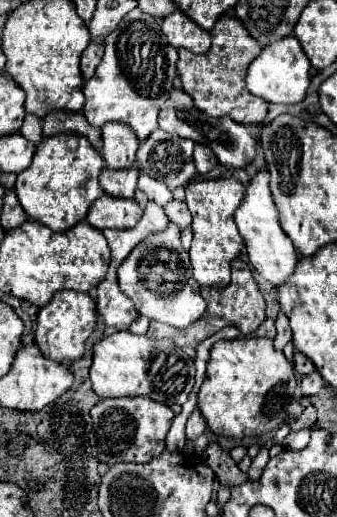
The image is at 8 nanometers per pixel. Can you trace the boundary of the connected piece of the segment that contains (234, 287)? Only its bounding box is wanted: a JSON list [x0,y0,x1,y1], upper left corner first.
[147,260,265,358]

